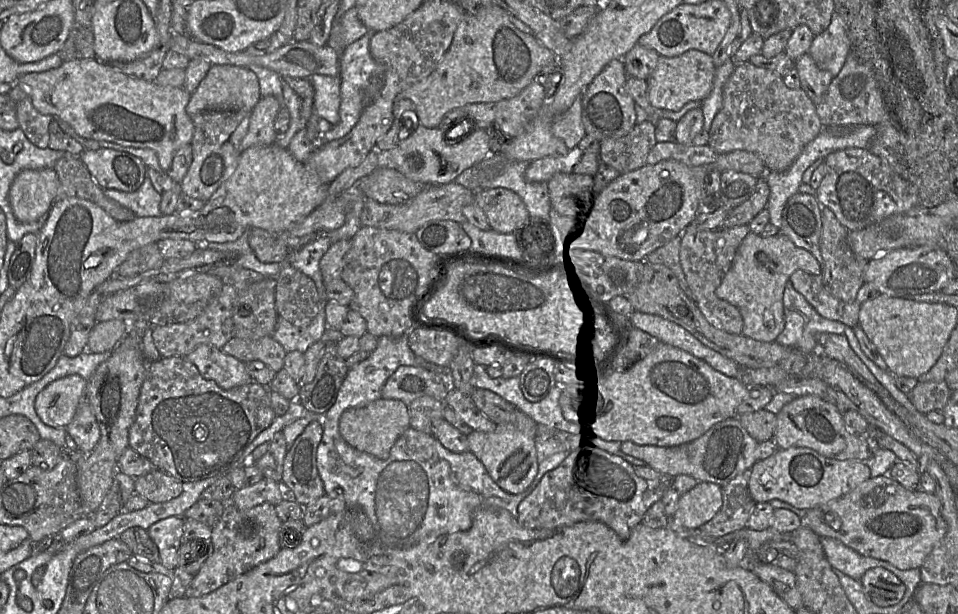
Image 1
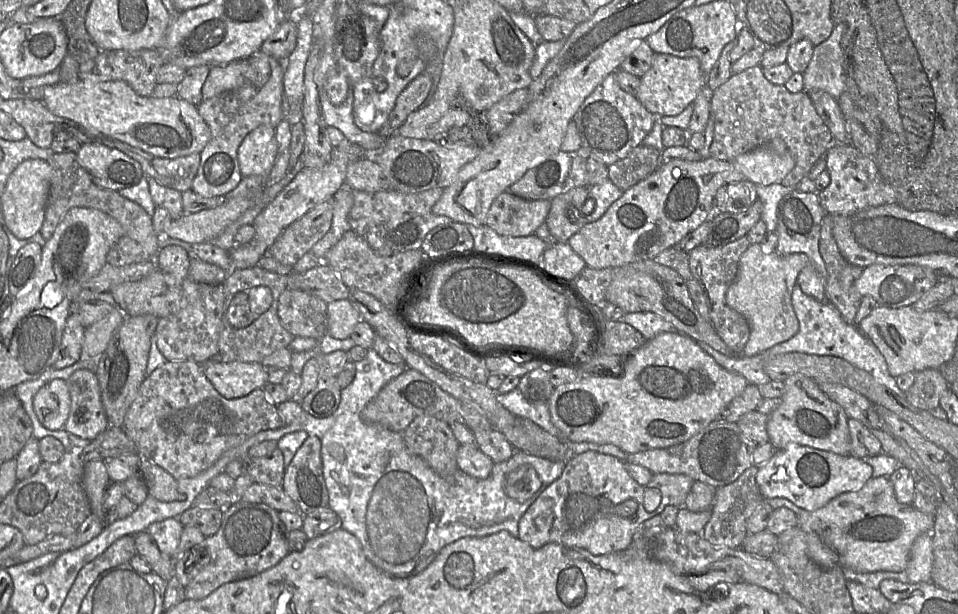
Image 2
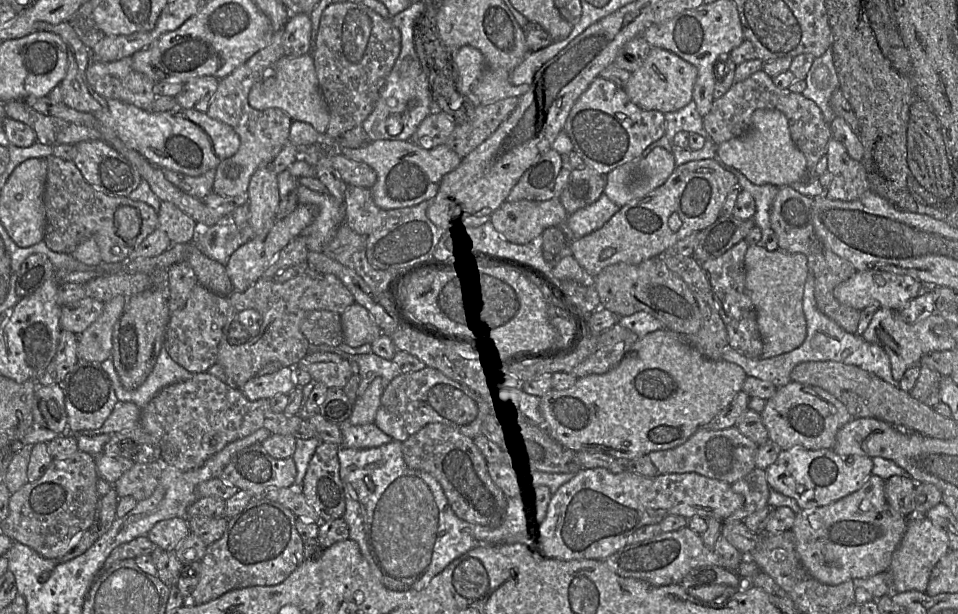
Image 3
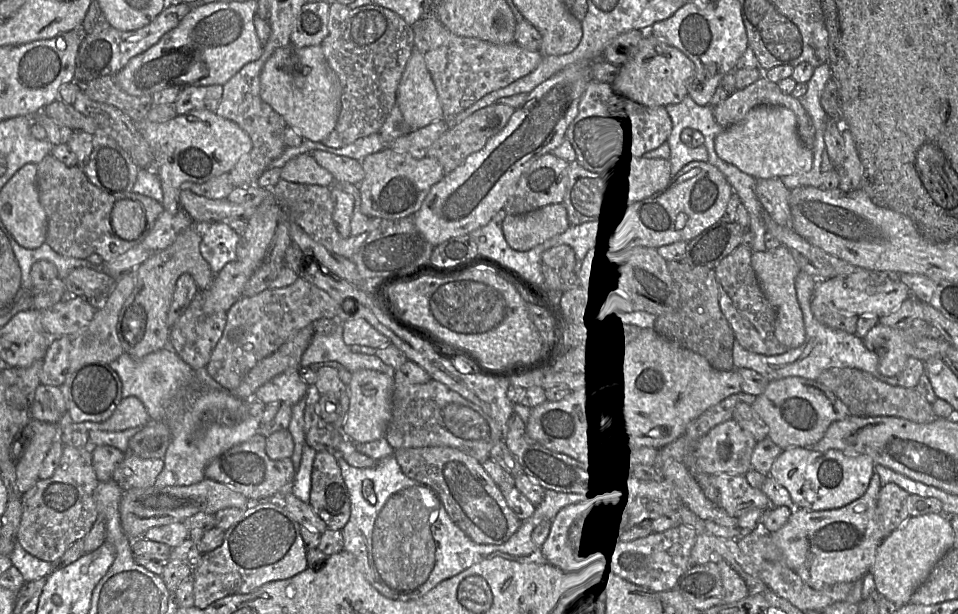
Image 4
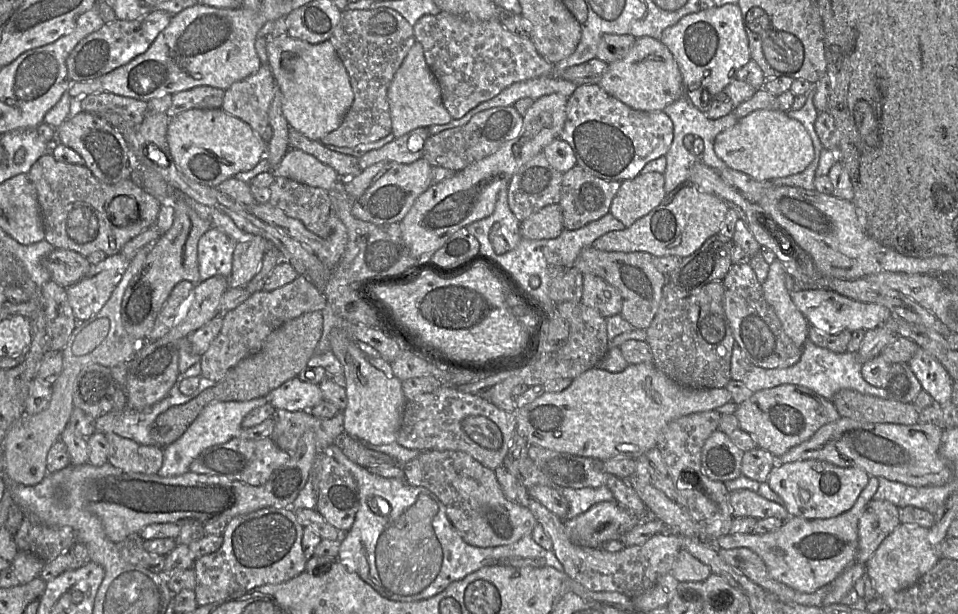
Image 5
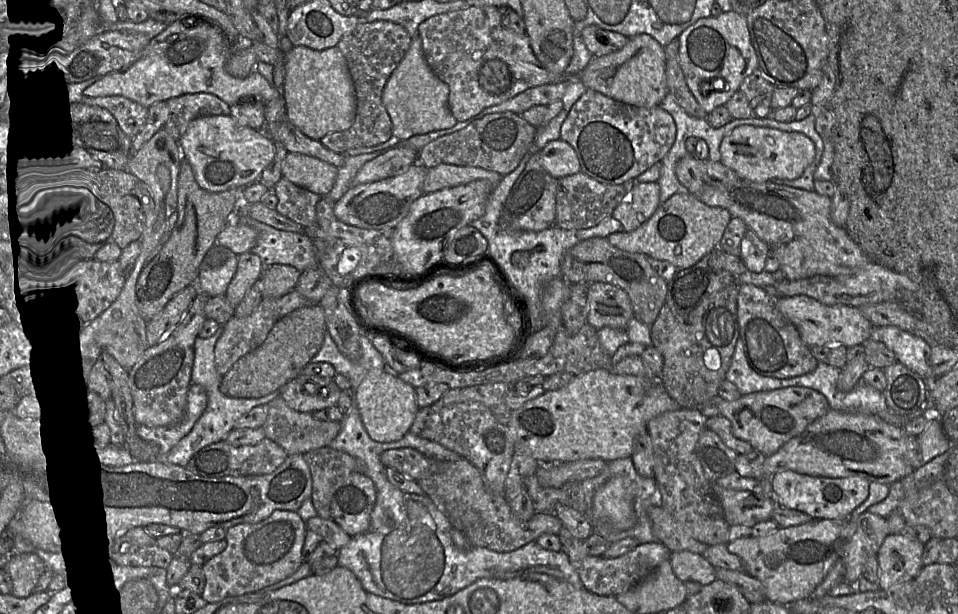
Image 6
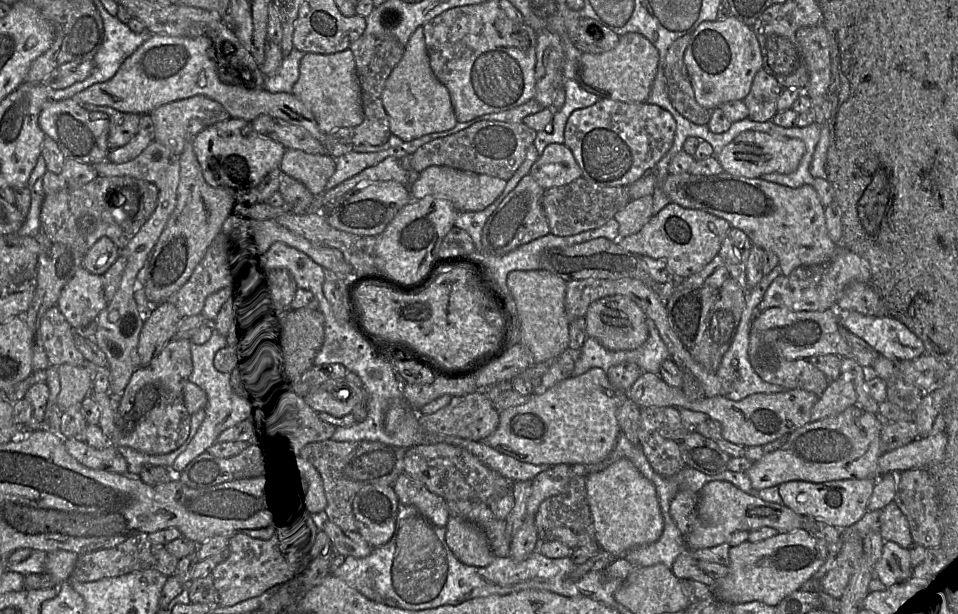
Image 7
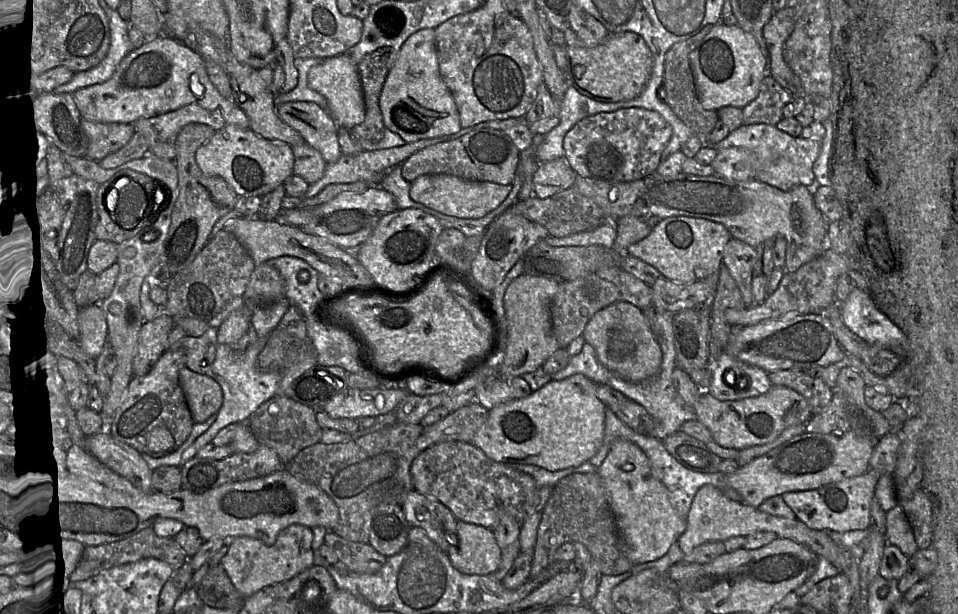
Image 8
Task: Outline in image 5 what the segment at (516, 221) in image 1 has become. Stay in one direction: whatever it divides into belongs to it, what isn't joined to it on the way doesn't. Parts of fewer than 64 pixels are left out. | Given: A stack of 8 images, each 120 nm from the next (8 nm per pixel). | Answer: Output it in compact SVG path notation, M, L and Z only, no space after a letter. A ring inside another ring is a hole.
M560 204L545 206L520 223L521 236L531 240L557 238L563 229Z

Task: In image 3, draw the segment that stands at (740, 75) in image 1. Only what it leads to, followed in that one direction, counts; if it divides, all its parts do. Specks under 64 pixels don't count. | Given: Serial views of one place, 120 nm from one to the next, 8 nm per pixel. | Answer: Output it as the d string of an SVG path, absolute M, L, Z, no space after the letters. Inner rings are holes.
M762 69L743 81L734 82L723 96L714 99L710 110L702 119L703 127L718 146L743 135L750 127L751 116L757 109L776 109L786 116L791 139L806 158L807 172L815 173L817 163L826 155L827 145L832 137L829 124L823 119L821 110L814 101L806 98L802 93L776 87L772 78Z

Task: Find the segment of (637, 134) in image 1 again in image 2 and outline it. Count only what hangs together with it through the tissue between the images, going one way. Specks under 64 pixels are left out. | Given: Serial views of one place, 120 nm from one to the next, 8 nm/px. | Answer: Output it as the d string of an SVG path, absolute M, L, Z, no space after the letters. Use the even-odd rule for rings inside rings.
M640 144L627 157L608 166L609 179L622 191L646 179L662 163L660 152Z

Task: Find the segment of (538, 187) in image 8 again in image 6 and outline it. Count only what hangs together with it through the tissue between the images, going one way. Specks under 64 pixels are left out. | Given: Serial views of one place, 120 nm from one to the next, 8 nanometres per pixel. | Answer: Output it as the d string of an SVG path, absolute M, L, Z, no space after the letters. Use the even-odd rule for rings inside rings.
M561 139L552 140L543 147L540 151L540 163L556 179L581 171L576 152Z

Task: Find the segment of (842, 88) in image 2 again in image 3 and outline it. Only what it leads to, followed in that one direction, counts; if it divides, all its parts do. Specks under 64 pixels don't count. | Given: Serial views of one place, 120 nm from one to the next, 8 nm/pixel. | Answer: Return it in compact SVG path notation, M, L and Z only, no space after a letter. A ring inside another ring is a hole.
M831 47L823 55L814 58L804 80L806 87L802 94L816 103L823 119L830 124L836 116L830 105L830 97L839 88Z

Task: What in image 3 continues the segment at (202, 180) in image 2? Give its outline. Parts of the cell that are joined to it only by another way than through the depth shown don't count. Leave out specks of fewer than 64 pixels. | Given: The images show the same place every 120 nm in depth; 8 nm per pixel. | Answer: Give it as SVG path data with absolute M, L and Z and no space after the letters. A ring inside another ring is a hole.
M284 28L274 32L265 48L256 52L228 76L220 79L208 110L205 112L210 118L231 126L240 139L237 152L221 161L215 169L212 191L216 194L224 196L247 194L250 179L255 171L263 167L270 167L271 162L289 141L292 120L286 112L279 108L256 110L248 102L248 95L253 84L263 78L274 76L274 65L284 56L283 35Z

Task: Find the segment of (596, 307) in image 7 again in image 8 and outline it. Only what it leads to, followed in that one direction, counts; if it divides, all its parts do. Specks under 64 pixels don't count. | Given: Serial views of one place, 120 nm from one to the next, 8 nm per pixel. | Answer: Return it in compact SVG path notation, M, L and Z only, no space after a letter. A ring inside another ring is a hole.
M617 301L597 311L588 321L583 338L590 344L597 355L598 360L609 370L620 377L638 383L656 376L661 368L662 350L660 344L652 332L643 311L629 302Z

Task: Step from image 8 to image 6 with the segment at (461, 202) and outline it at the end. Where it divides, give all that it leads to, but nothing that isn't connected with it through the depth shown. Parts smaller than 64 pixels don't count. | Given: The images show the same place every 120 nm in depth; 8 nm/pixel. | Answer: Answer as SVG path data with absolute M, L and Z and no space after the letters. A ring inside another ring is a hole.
M439 164L428 169L422 188L425 194L429 194L479 179L487 179L497 186L502 177L495 171L478 167Z

